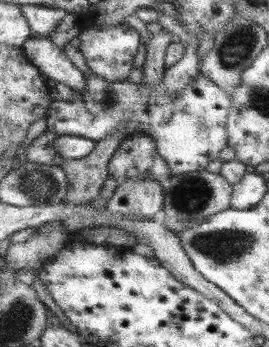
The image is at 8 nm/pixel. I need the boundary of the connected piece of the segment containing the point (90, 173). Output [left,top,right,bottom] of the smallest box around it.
[61,132,128,205]

